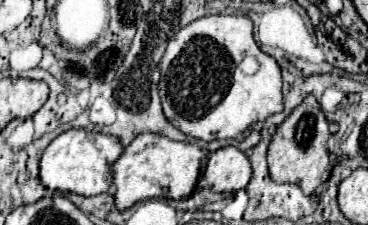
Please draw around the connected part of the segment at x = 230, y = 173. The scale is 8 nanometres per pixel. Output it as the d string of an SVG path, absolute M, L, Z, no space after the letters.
M236 146L220 148L210 154L202 178L214 192L238 192L252 178L250 158Z

